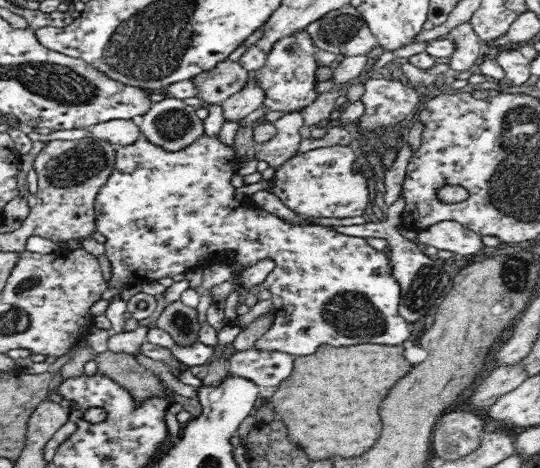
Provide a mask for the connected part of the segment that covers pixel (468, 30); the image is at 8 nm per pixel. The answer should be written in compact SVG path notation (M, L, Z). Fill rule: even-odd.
M465 21L450 31L452 42L454 42L454 53L451 55L449 67L456 71L466 71L478 61L478 52L481 39L476 35L472 24Z

